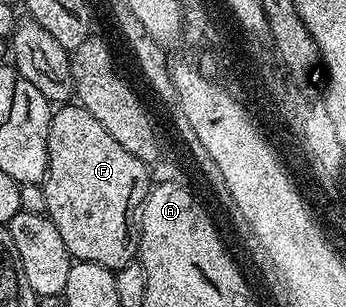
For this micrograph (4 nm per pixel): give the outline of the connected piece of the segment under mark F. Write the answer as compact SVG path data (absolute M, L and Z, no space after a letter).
M64 104L53 113L48 129L48 173L42 183L46 213L75 261L102 264L113 272L134 261L140 244L138 215L150 189L148 170L149 163L138 160L138 156L130 156L130 152L126 152L126 148L122 148L122 144L118 144L118 140L114 140L83 106Z

